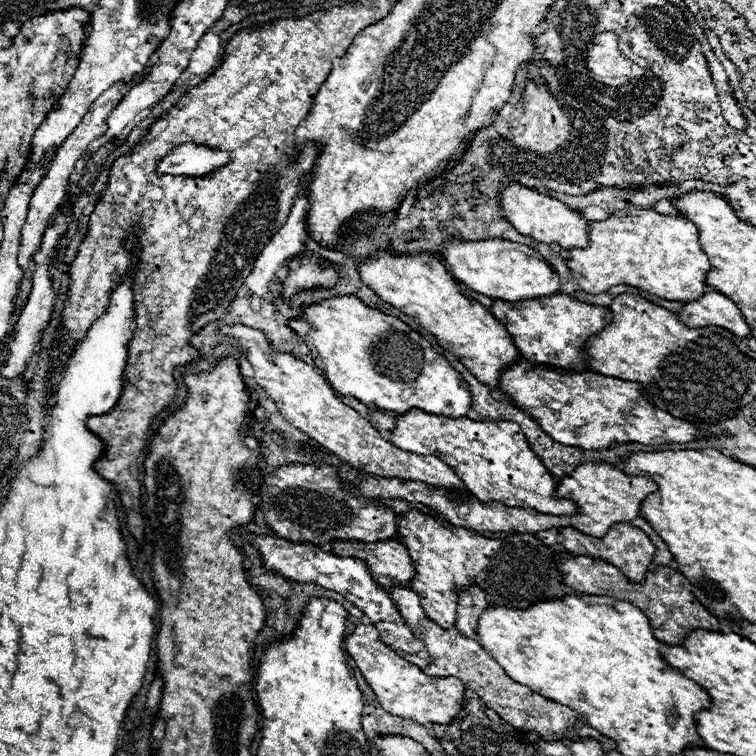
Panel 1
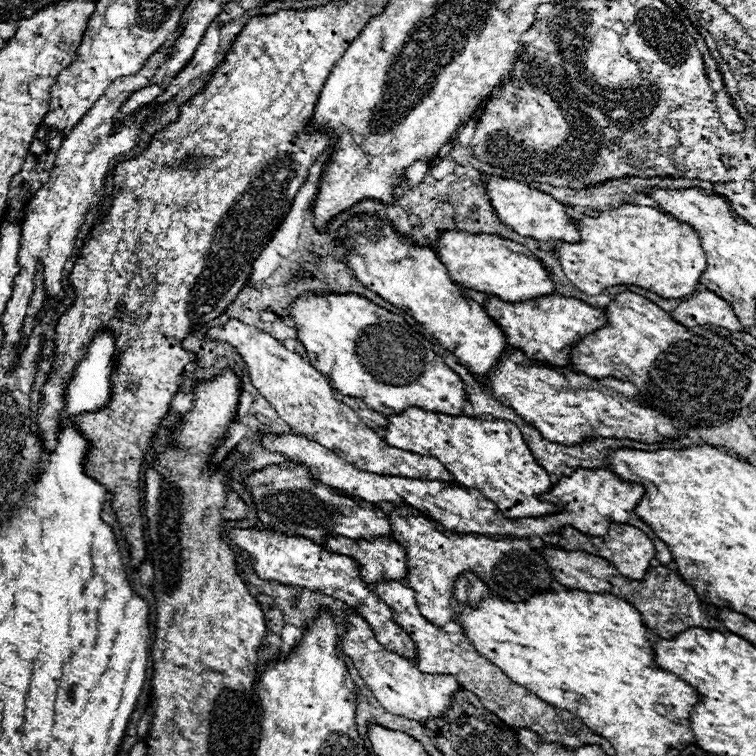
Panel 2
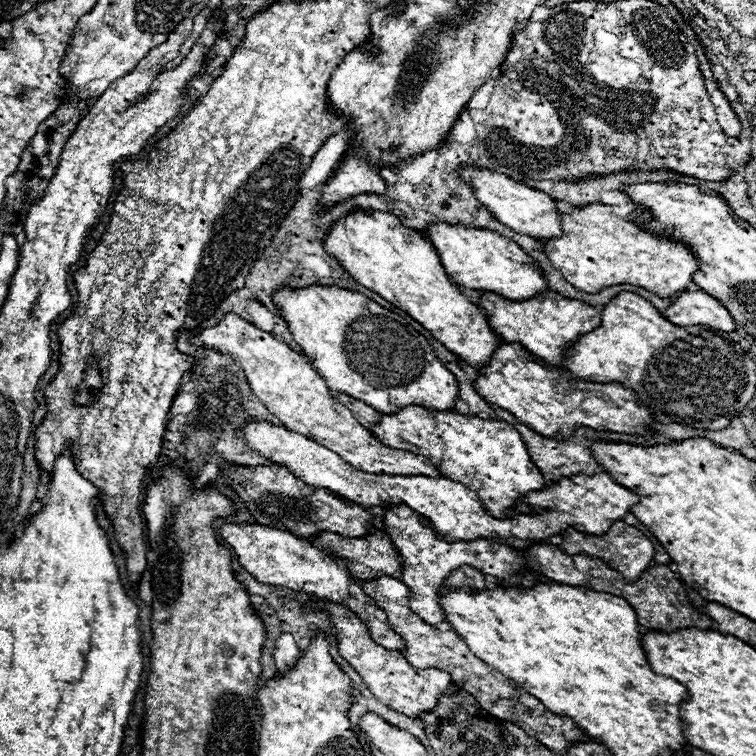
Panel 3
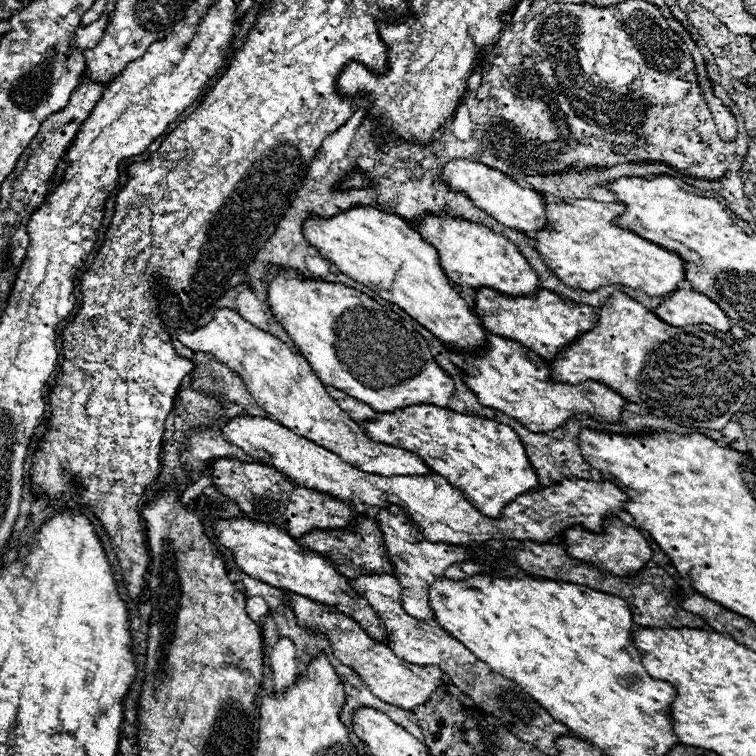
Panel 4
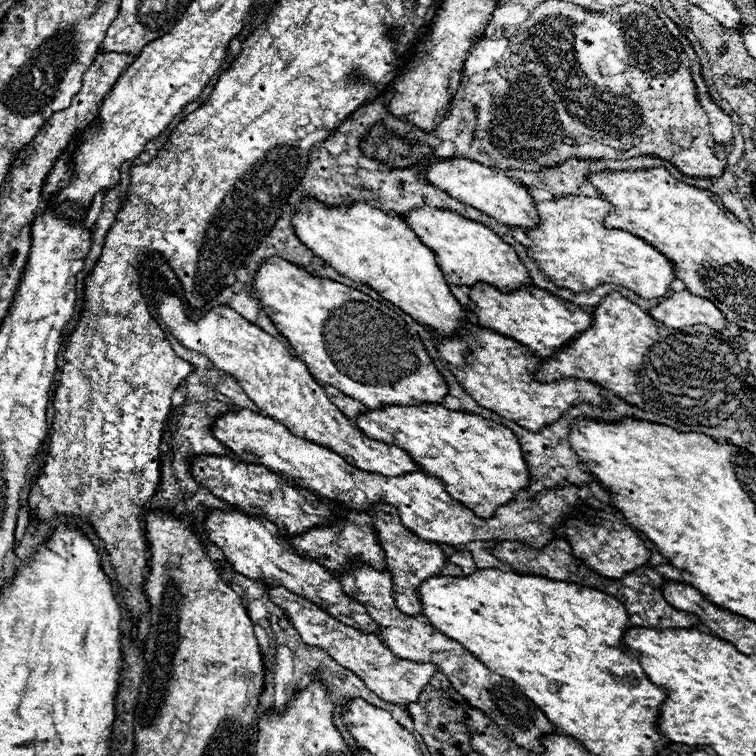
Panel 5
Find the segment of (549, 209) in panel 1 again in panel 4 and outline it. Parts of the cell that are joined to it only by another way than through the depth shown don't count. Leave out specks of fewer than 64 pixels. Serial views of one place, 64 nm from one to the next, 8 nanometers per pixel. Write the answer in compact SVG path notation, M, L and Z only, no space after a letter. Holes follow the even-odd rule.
M452 160L448 162L442 172L440 172L440 180L452 188L454 192L462 192L466 194L474 206L482 208L484 212L488 212L492 218L496 218L500 224L518 230L518 232L538 232L544 228L546 224L546 212L544 212L544 200L542 196L532 190L532 188L522 188L518 186L514 180L510 180L508 176L504 176L502 172L488 168L480 162L472 162L472 160Z

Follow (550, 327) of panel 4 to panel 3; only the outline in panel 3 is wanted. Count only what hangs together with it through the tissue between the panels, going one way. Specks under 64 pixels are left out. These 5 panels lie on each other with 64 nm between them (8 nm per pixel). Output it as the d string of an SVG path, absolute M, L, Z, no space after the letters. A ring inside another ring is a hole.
M552 290L540 292L534 298L522 302L506 300L494 292L482 292L478 306L484 312L490 328L500 338L504 338L504 342L518 342L552 366L558 366L562 362L566 348L572 346L578 340L578 336L592 332L602 322L600 312L590 304L564 298Z

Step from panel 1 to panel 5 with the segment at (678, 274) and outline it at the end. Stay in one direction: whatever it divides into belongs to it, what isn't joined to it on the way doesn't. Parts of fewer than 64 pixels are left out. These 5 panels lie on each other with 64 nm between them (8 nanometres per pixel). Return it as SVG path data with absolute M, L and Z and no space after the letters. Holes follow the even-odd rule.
M584 194L560 196L536 202L536 210L540 218L538 226L524 230L532 240L528 256L554 286L572 292L590 292L600 284L616 284L646 300L668 294L668 286L674 280L672 264L642 238L624 230L604 228L602 222L610 212L608 202Z

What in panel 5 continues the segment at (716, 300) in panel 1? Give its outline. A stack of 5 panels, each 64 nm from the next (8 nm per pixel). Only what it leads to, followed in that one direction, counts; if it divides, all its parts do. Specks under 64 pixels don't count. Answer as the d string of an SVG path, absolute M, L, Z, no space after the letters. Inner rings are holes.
M688 290L672 292L670 298L650 308L648 314L658 326L666 328L684 328L694 324L704 324L712 330L726 328L724 314L710 300L690 294Z

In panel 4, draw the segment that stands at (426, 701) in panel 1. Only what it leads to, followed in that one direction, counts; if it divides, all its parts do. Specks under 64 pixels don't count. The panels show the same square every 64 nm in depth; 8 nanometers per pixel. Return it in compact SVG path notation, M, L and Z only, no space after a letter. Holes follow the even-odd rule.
M288 592L286 600L290 602L290 606L294 610L298 626L310 628L310 630L320 632L322 636L326 636L330 640L334 656L344 666L352 668L368 684L368 688L372 688L372 694L380 696L380 700L384 700L392 706L404 708L404 710L412 710L414 706L424 704L428 700L428 696L436 690L436 684L440 684L440 676L444 674L440 668L436 668L436 666L416 666L416 664L410 664L410 662L398 658L388 646L376 642L364 630L360 630L360 626L354 624L354 620L330 610L324 604L312 602L312 600L308 600L300 594Z

